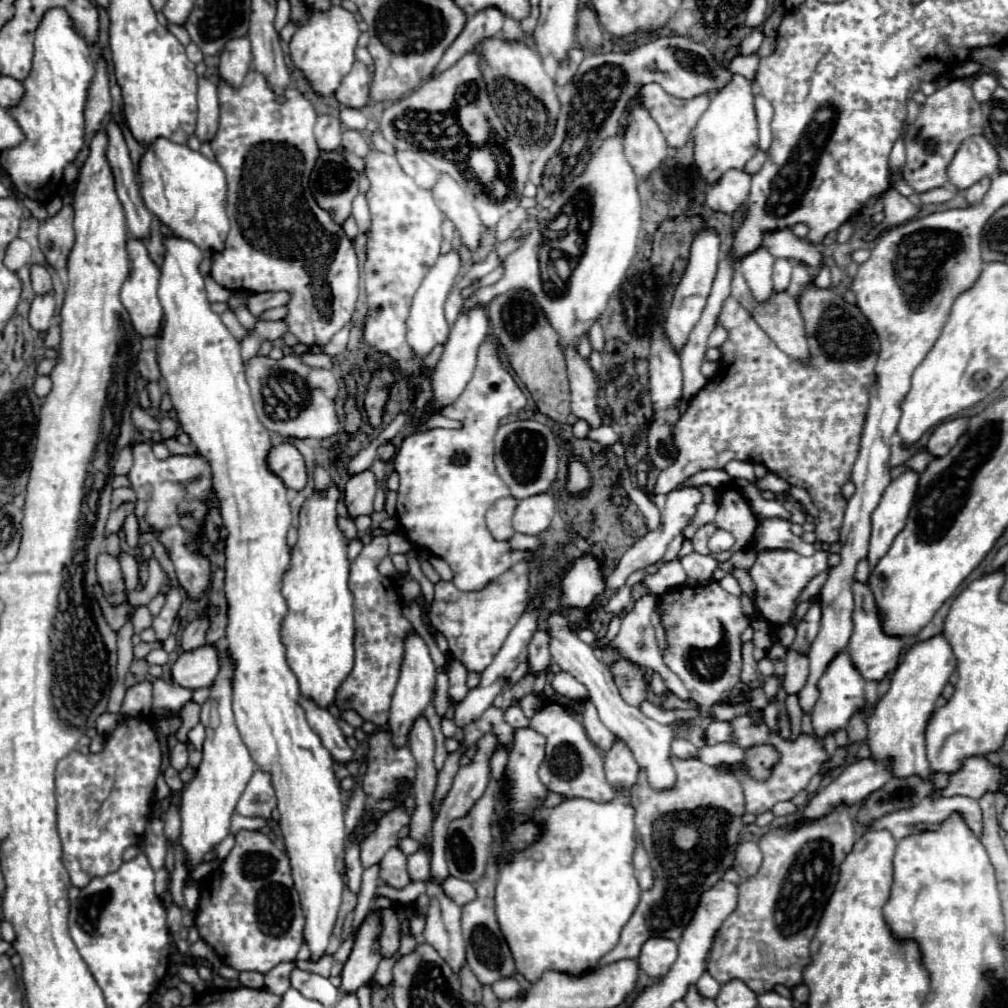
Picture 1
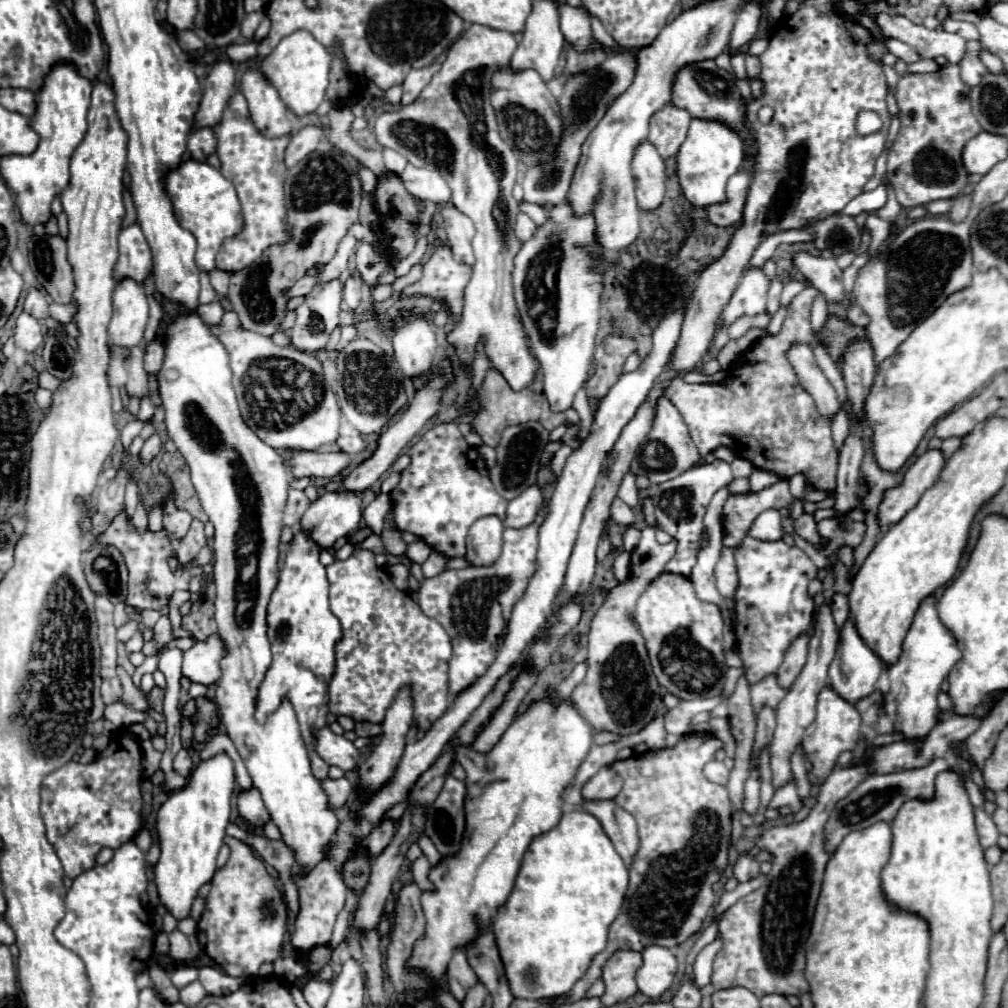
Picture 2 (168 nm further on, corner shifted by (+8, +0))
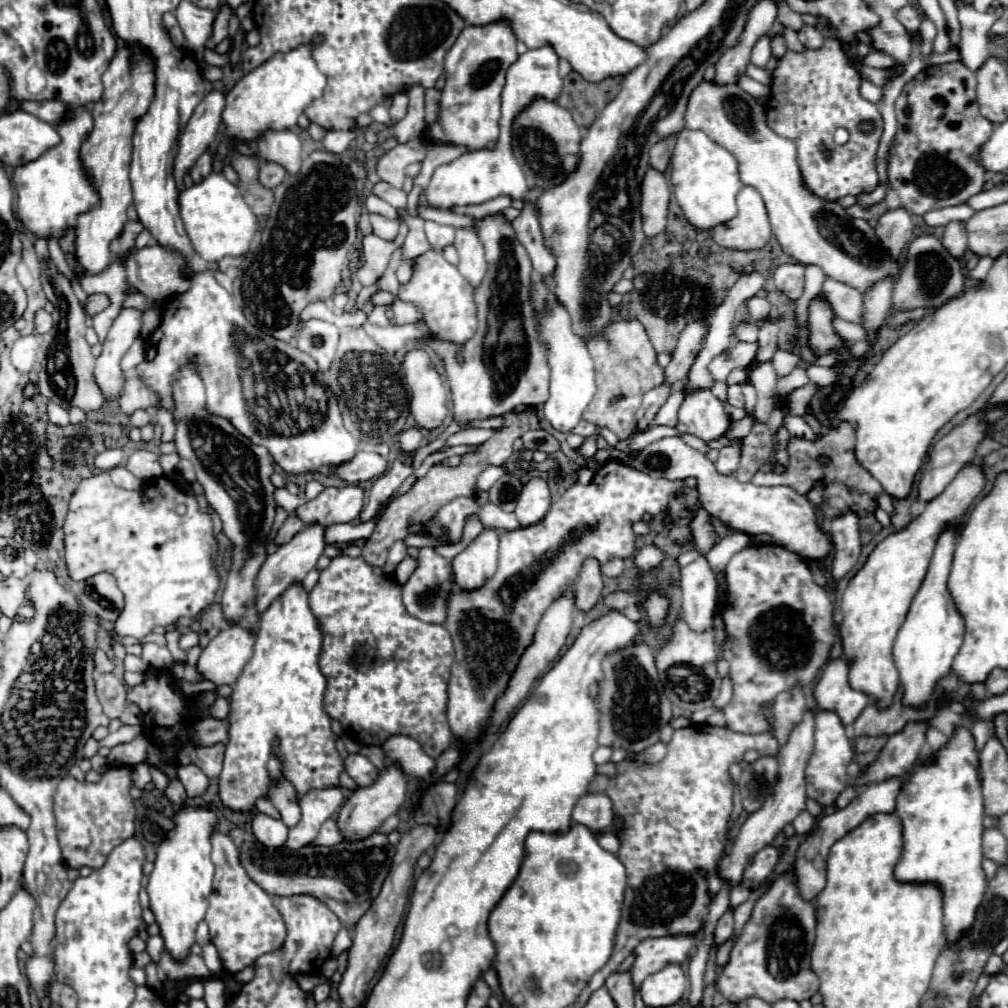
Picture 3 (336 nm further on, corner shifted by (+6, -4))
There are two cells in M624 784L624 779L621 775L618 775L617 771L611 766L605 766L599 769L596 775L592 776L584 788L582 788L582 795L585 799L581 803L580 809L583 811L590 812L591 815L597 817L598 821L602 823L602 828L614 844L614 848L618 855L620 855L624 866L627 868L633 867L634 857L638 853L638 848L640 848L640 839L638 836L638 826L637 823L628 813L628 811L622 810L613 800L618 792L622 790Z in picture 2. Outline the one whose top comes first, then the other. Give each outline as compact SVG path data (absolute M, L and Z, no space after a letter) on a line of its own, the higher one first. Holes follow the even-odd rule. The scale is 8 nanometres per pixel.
M605 766L586 782L582 788L582 795L585 800L614 800L614 797L622 790L623 784L624 779L621 775L618 775L613 767Z
M612 799L585 800L580 809L597 817L610 836L624 866L633 867L634 857L640 848L638 826L634 817L628 811L622 810Z

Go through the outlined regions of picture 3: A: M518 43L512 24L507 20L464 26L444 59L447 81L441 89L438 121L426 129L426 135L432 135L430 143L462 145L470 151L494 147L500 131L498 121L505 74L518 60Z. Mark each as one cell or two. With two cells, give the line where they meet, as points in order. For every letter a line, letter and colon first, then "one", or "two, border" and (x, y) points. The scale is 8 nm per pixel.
A: one

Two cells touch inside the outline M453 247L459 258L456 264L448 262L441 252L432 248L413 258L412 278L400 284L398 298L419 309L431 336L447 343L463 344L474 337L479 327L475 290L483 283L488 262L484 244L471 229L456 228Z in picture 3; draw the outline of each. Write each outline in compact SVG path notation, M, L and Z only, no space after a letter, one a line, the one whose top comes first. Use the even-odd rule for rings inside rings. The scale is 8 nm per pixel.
M456 228L453 247L457 250L459 262L458 271L472 288L480 288L488 272L488 262L485 256L484 244L477 232L471 229Z
M430 248L413 258L412 278L404 285L400 284L399 289L398 298L419 309L431 336L447 343L463 344L477 333L476 289L464 279L456 264L448 262L438 250Z

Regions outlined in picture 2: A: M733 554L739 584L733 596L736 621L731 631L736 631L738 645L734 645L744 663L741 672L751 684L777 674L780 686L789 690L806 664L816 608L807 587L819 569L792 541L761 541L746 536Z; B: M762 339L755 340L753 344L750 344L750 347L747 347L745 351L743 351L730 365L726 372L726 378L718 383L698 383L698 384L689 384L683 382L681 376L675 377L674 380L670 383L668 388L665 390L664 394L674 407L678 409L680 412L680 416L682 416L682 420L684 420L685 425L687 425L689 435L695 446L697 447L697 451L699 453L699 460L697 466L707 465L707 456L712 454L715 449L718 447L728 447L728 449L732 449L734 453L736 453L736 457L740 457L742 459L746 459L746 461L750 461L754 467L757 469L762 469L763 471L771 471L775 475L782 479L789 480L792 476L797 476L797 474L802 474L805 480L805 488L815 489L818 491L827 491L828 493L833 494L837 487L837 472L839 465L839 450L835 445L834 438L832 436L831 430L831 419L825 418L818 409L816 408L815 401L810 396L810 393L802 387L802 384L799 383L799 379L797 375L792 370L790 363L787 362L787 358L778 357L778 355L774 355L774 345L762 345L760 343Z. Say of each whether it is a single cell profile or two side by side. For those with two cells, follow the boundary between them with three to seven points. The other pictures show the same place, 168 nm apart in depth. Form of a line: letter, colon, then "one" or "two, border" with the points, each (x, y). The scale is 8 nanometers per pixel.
A: two, border (809, 633), (801, 631), (786, 646), (781, 662), (776, 669), (777, 673)
B: one

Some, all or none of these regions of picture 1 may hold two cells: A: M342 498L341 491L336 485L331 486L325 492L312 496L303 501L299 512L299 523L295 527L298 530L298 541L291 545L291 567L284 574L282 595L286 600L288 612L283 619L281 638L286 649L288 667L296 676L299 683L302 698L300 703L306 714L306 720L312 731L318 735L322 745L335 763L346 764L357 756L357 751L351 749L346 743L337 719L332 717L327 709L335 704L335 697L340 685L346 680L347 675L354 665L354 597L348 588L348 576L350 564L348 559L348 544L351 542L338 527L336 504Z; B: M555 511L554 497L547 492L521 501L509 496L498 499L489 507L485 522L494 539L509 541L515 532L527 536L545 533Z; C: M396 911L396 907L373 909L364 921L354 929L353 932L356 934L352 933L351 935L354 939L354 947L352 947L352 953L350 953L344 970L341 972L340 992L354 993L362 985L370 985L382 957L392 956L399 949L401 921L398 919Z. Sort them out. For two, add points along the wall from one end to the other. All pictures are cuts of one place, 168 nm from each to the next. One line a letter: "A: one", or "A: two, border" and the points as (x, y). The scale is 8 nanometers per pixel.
A: two, border (302, 698), (310, 698), (320, 707), (326, 709)
B: two, border (518, 501), (511, 516), (511, 525), (515, 531)
C: two, border (379, 910), (380, 929), (378, 945), (382, 956)

